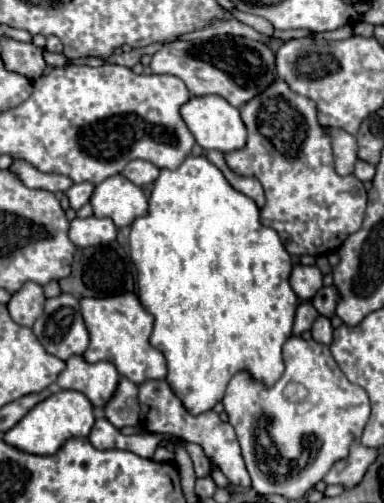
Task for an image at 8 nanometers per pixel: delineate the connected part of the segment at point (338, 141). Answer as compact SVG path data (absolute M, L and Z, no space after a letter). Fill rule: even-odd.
M325 128L325 132L331 136L333 142L333 156L335 156L335 172L339 176L347 176L353 172L353 166L357 162L357 140L349 132L343 132L339 128Z

